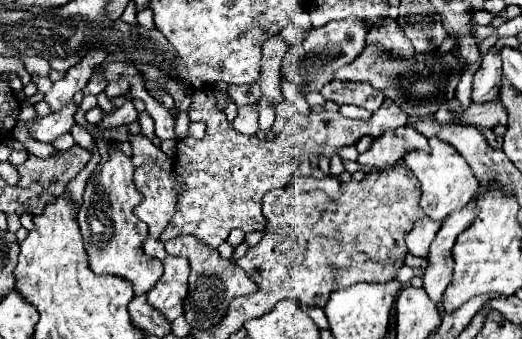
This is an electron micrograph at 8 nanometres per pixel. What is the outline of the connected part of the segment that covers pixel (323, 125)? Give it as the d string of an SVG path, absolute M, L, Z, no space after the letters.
M211 88L193 92L189 118L191 122L205 122L207 136L203 140L183 138L177 144L175 172L185 186L177 200L177 212L161 234L161 242L181 234L193 234L213 248L227 240L231 228L241 228L243 232L263 230L263 196L273 188L287 186L301 162L313 164L319 158L333 158L343 146L353 146L365 134L381 134L383 128L391 126L391 120L401 120L401 124L409 122L407 114L393 104L393 100L385 100L369 120L351 120L337 112L321 112L321 116L311 118L299 116L299 120L295 118L295 124L289 124L293 126L289 132L283 130L273 140L267 140L255 134L239 134L227 120L225 112L217 108Z

